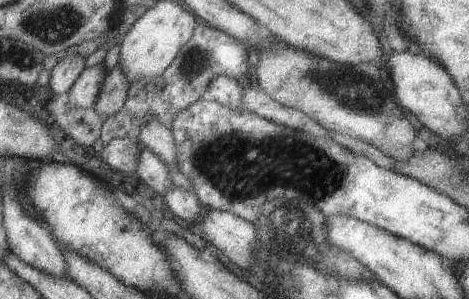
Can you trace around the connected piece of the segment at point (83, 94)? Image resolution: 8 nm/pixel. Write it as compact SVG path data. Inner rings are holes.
M103 62L93 66L93 68L85 68L79 74L77 82L69 90L69 100L67 100L69 106L71 108L81 108L81 110L93 108L95 102L97 102L101 84L105 82L105 76L107 76L107 70L105 70Z

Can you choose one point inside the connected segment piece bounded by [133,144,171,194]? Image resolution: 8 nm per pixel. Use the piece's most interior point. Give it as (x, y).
(151, 169)

